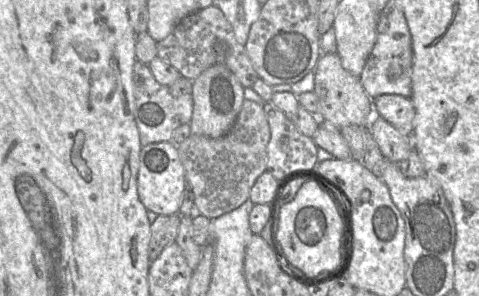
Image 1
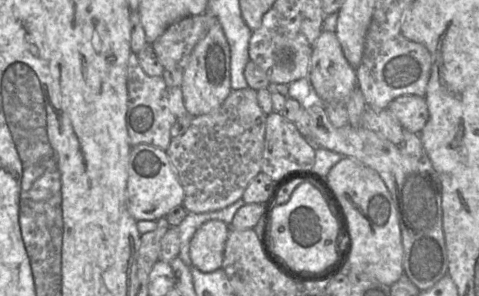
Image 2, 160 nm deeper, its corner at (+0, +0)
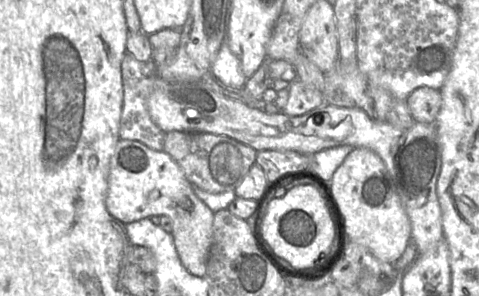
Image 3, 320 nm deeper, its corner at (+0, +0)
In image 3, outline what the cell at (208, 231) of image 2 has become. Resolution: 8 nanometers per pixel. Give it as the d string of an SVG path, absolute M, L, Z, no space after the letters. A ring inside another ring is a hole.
M120 139L109 161L105 206L108 213L124 225L154 215L168 216L182 265L194 276L205 276L214 213L195 195L192 184L169 154L152 150L136 140Z

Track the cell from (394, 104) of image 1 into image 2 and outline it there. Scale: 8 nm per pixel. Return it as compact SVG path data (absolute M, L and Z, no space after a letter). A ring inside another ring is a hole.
M399 96L389 103L387 109L402 128L411 133L419 134L428 120L427 104L421 96Z

